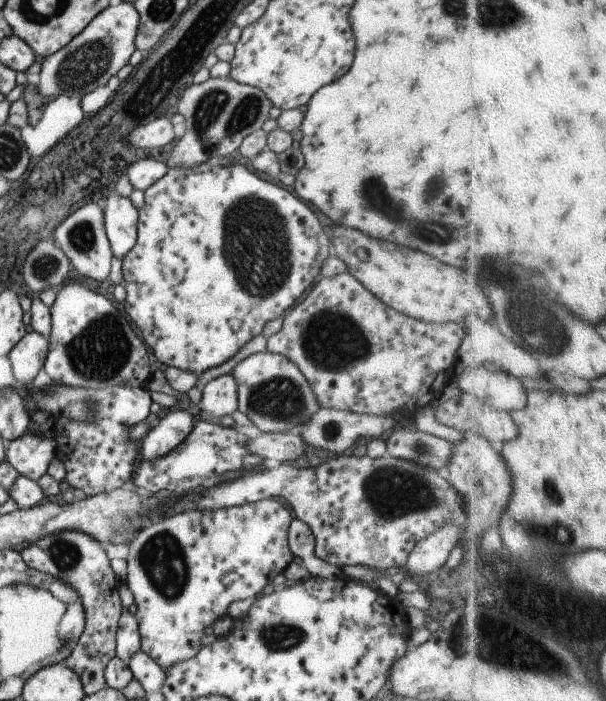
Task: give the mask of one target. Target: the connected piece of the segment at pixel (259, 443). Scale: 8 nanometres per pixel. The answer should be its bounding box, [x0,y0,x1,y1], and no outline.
[246,432,306,463]

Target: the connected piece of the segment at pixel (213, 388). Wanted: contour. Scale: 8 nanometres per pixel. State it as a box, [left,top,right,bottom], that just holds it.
[198,374,238,418]

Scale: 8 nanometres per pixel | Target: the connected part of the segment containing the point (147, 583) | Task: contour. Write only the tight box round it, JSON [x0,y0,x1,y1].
[125,498,295,670]

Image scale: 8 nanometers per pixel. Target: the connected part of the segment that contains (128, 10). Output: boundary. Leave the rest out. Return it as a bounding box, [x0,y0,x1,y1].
[34,1,140,98]

